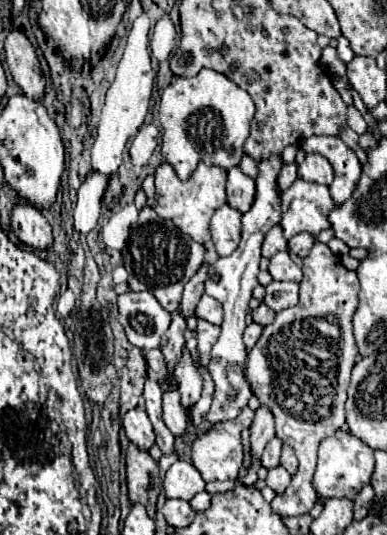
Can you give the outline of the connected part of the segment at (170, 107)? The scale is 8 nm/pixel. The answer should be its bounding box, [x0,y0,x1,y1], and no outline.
[159,68,253,180]

